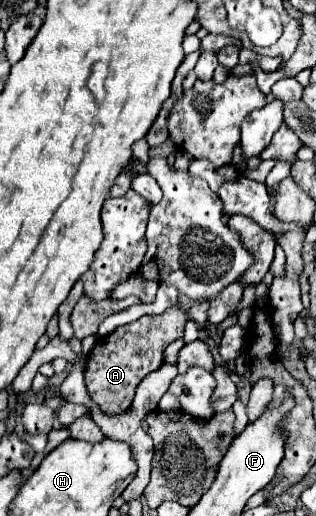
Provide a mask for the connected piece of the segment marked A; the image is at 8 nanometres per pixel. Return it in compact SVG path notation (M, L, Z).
M176 304L168 308L164 314L142 316L136 322L120 326L112 334L100 338L88 356L88 366L84 372L88 396L92 398L92 402L96 402L100 410L108 416L128 410L140 380L146 374L160 368L164 360L162 350L176 338L182 338L186 320L188 320L188 314L184 314Z

